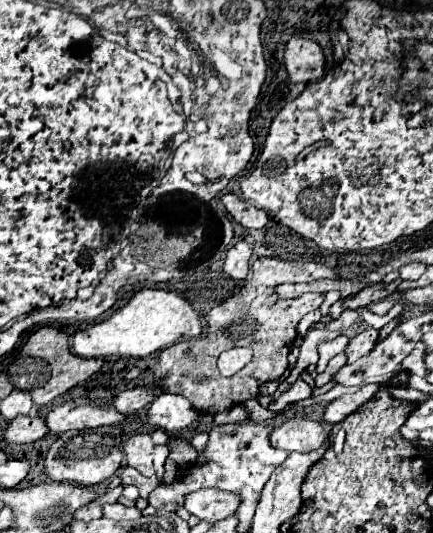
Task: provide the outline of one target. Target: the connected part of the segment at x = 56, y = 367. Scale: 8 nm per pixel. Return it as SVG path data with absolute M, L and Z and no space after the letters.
M42 326L37 332L33 332L33 334L29 336L27 344L21 348L21 354L23 354L23 356L41 358L41 360L45 360L45 362L51 366L49 380L47 380L41 388L31 388L31 398L33 398L35 404L49 404L49 402L55 400L57 396L65 394L69 388L85 382L91 374L95 374L95 372L103 366L103 360L93 360L93 358L89 360L89 358L81 358L81 356L71 354L67 336L51 326Z

